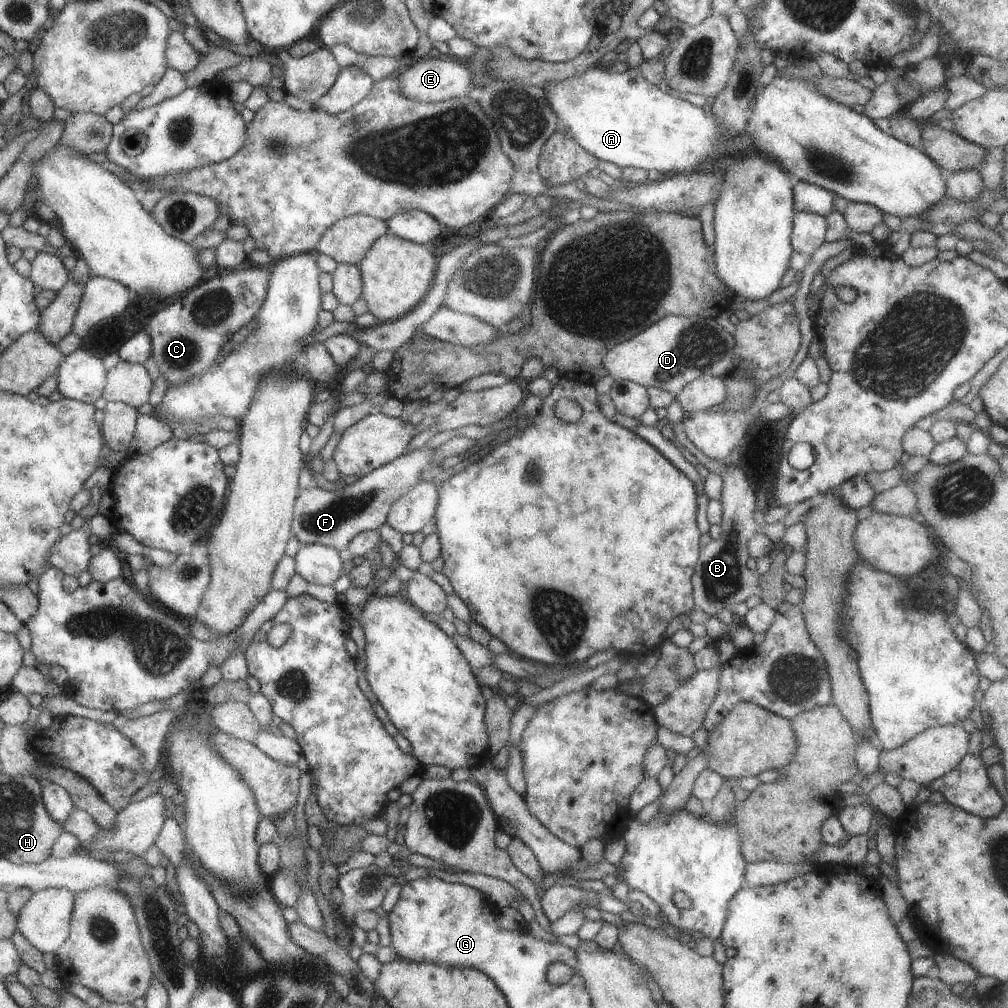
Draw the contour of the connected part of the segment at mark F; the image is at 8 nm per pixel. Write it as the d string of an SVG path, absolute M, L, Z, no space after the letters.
M421 447L407 452L339 490L323 490L314 483L303 490L298 490L293 504L290 534L295 536L300 546L318 543L335 548L341 553L353 536L359 532L378 529L385 523L391 504L401 494L411 490L421 479L421 472L431 466L429 462L435 449Z

